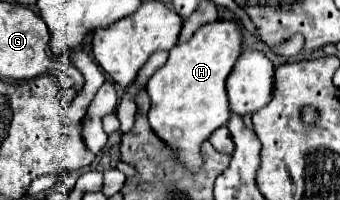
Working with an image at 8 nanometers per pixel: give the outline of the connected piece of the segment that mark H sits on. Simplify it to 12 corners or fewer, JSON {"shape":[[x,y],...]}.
{"shape":[[236,20],[204,24],[148,80],[152,130],[188,170],[232,116]]}

